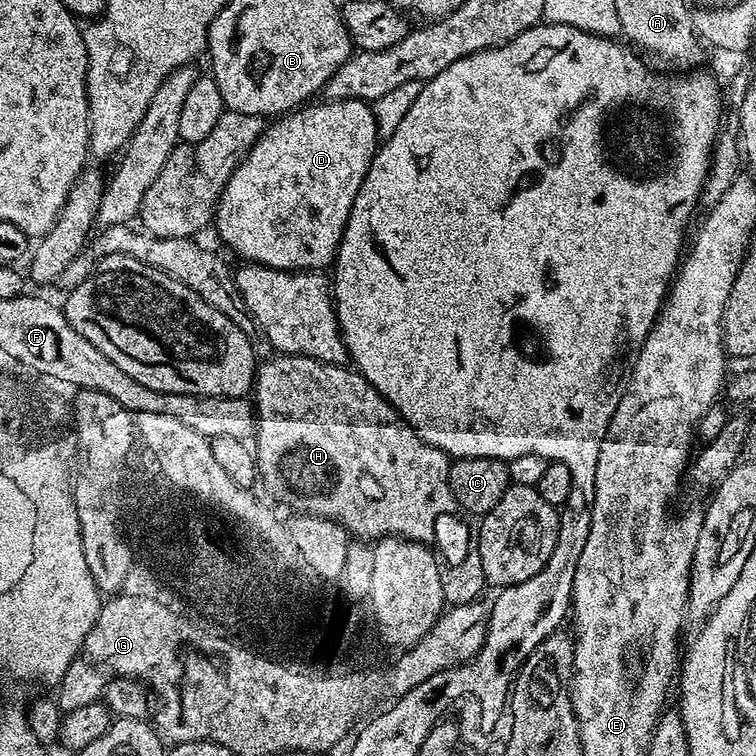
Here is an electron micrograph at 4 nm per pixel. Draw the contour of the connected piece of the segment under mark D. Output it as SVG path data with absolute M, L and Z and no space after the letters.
M330 100L327 102L309 103L301 106L279 118L273 119L265 127L261 136L256 139L254 146L242 157L232 176L226 182L226 186L220 195L220 202L216 205L214 213L214 229L220 235L220 240L232 252L237 252L241 261L250 264L261 264L267 268L277 268L287 272L307 272L309 270L324 270L335 261L336 251L340 249L340 239L344 233L344 227L348 221L350 210L354 206L354 198L370 170L370 162L376 156L378 137L376 135L376 123L372 113L371 103L363 100Z

